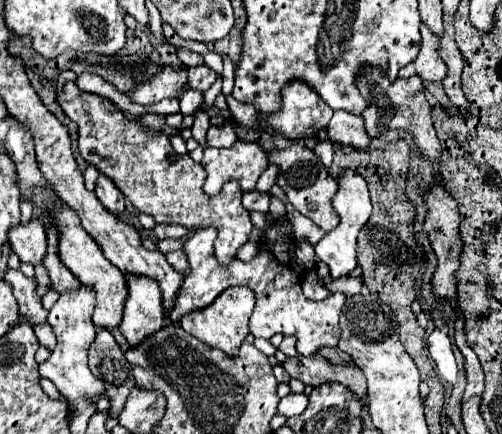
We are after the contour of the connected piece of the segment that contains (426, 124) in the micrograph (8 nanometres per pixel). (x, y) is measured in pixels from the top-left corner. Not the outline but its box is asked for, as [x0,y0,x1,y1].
[358,66,440,162]

